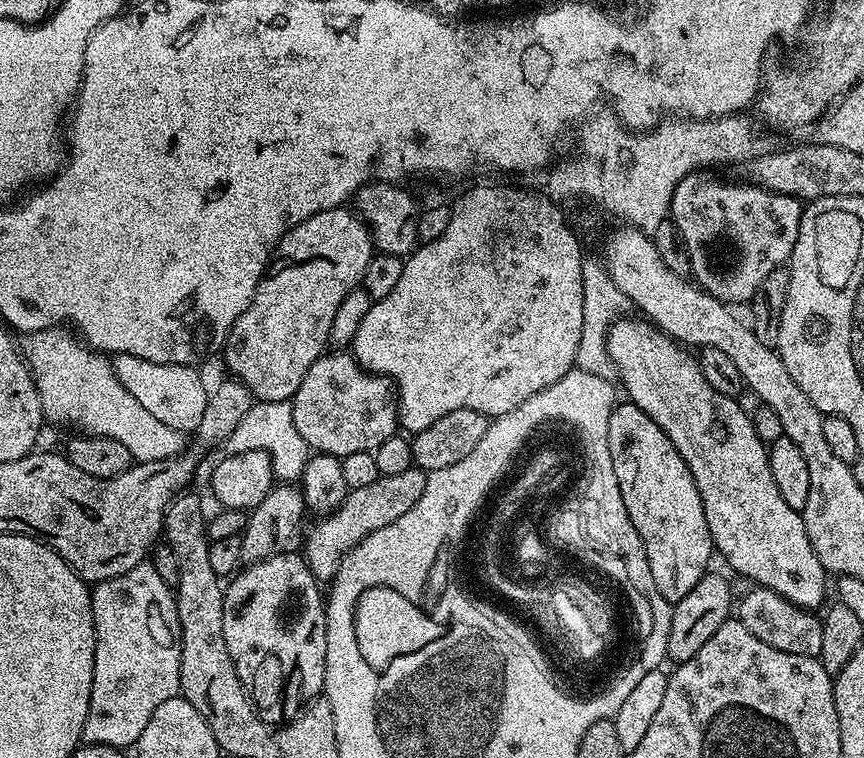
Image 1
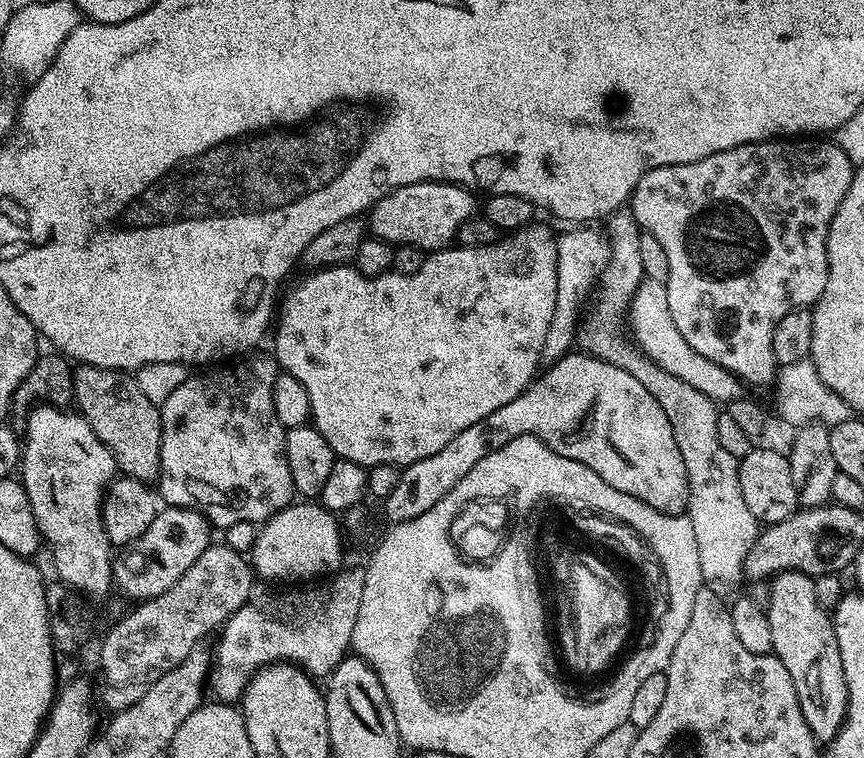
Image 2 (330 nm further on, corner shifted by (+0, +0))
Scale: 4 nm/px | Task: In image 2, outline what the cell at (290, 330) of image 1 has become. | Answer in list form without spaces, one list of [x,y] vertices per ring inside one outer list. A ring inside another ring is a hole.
[[[438,180],[402,186],[372,205],[366,216],[366,228],[371,235],[393,246],[413,244],[425,254],[439,252],[449,247],[460,227],[473,218],[478,208],[475,199],[477,197],[462,185],[441,184]]]

